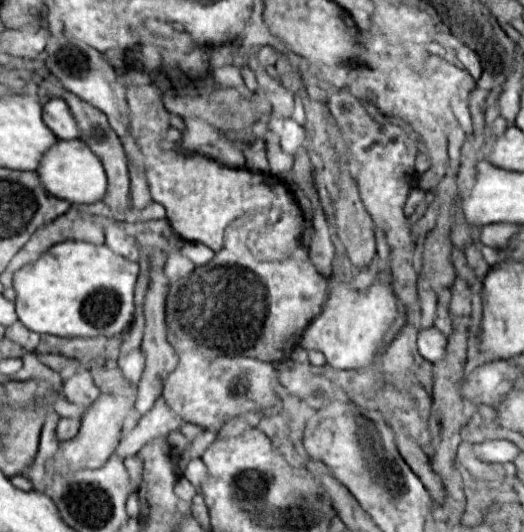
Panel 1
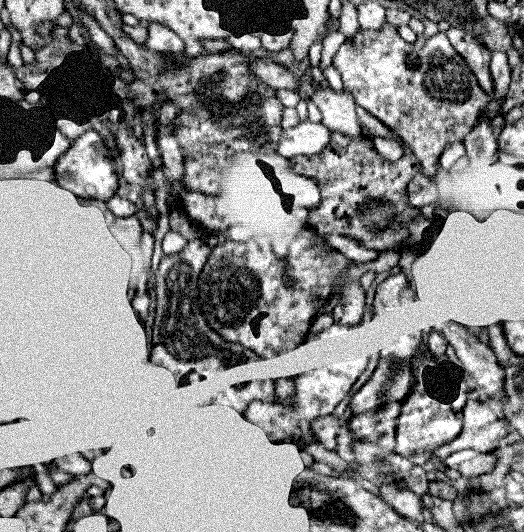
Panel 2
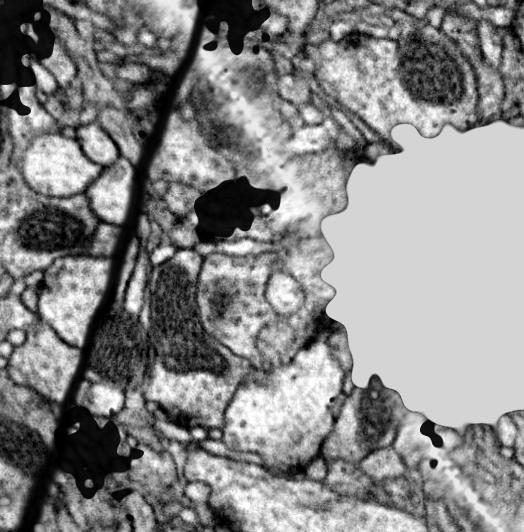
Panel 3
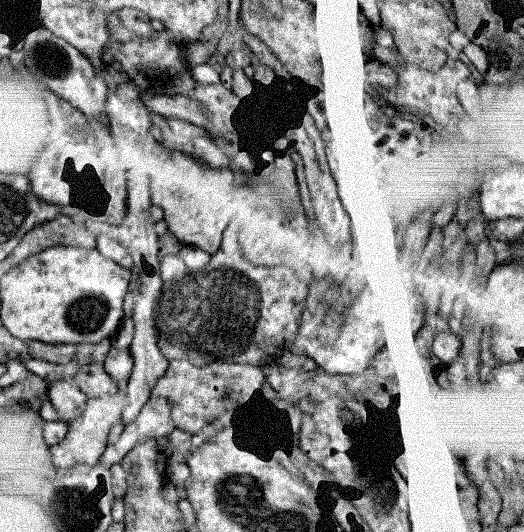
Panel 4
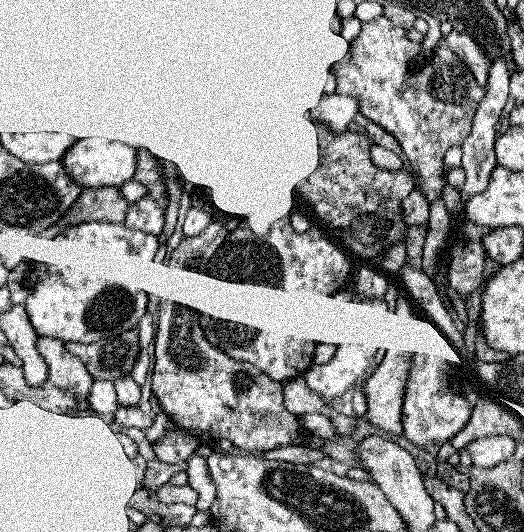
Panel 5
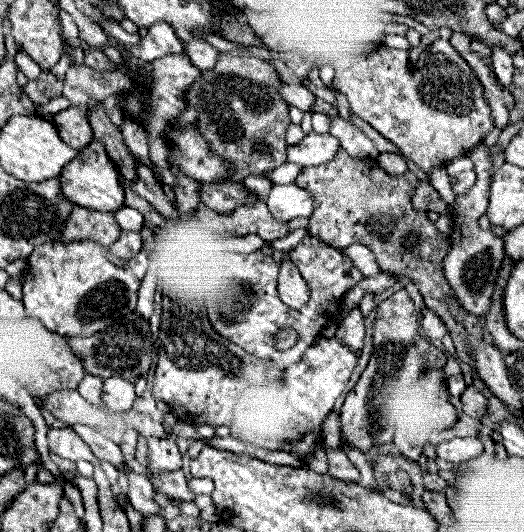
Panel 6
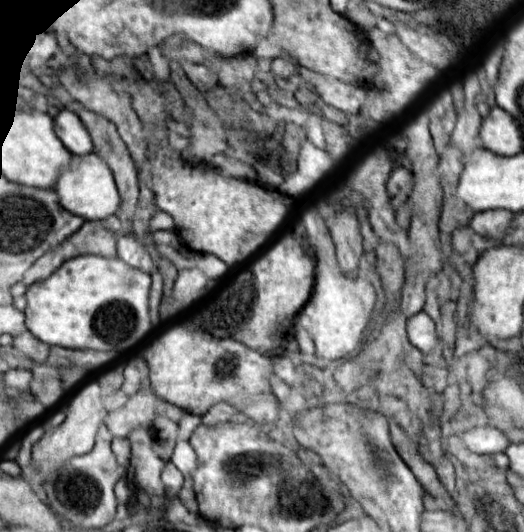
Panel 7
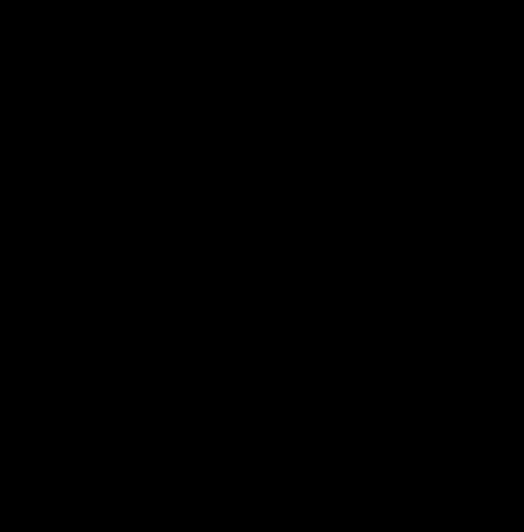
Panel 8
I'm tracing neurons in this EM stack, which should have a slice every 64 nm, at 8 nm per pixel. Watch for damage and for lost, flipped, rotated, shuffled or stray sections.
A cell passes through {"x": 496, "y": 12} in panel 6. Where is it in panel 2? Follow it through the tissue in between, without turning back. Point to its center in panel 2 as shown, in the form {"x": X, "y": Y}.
{"x": 500, "y": 11}

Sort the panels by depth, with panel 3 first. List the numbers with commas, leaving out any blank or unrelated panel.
3, 6, 2, 5, 7, 1, 4

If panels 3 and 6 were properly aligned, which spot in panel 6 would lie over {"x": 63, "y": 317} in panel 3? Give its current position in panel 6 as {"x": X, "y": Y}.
{"x": 46, "y": 304}

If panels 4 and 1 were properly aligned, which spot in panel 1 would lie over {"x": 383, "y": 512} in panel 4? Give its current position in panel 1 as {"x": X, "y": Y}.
{"x": 391, "y": 507}

